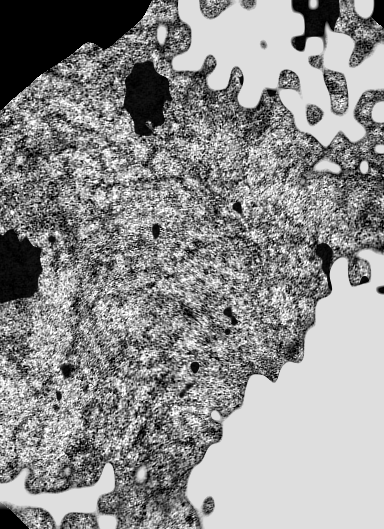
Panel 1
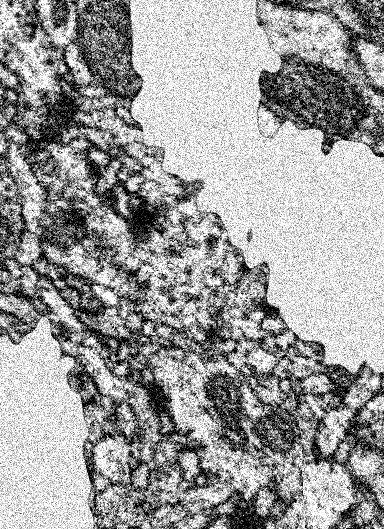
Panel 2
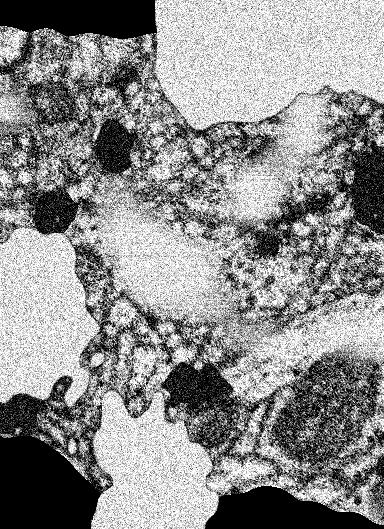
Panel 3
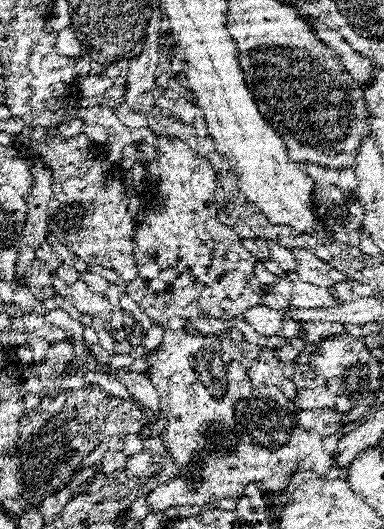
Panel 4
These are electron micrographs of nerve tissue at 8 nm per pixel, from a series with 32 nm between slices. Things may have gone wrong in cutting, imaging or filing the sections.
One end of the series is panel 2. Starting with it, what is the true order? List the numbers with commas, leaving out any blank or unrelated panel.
2, 1, 3, 4

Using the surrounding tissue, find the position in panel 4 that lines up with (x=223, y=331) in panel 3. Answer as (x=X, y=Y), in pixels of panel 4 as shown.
(x=243, y=227)

